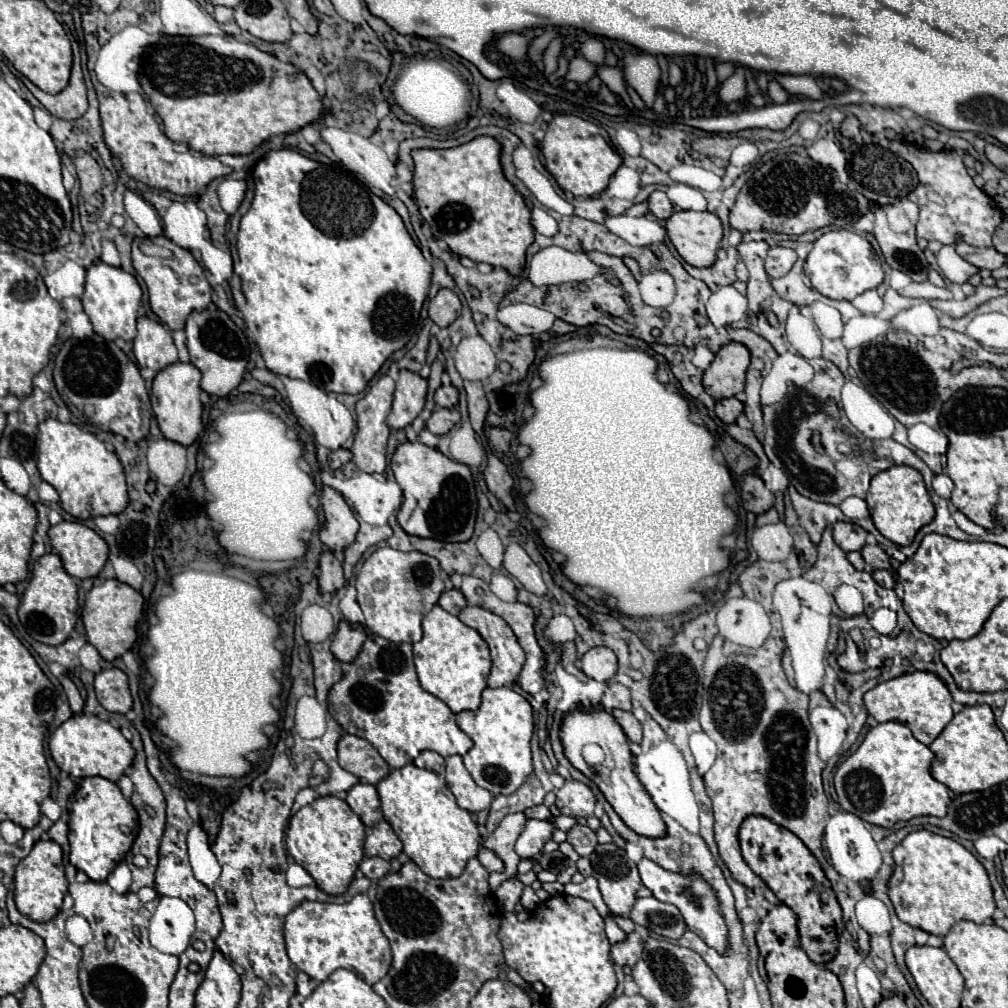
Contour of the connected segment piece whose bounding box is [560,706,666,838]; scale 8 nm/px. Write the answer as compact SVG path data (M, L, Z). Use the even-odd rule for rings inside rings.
M594 706L590 710L568 712L562 720L560 740L564 746L564 754L572 762L572 766L598 784L598 788L602 790L606 800L612 804L612 808L626 822L628 828L632 828L636 834L642 834L648 838L664 836L666 824L662 822L662 816L660 816L656 804L652 804L652 798L648 796L648 792L640 784L638 776L634 774L634 762L632 762L632 752L628 748L628 740L626 740L622 728L616 724L616 720L602 706ZM584 744L598 744L604 750L606 760L600 766L594 766L594 768L588 766L582 758Z

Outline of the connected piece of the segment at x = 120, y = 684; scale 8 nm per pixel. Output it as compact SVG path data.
M120 668L102 670L96 674L96 698L108 712L126 714L132 708L128 676Z

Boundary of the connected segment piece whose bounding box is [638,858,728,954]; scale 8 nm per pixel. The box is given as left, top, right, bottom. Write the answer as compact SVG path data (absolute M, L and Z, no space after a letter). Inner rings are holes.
M642 858L638 862L638 870L640 870L642 884L652 890L654 898L658 898L660 902L674 904L682 912L688 928L692 932L696 932L710 948L714 948L720 954L728 952L728 928L726 928L724 916L720 912L720 902L716 900L716 892L712 892L712 886L700 874L668 872L668 870L660 868L656 862L652 862L648 858Z

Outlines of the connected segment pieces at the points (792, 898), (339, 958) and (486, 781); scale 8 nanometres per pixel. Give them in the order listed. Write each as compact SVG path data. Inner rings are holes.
M746 816L739 828L738 839L742 856L752 872L766 882L780 902L796 912L798 934L804 952L816 964L826 964L832 960L838 948L836 926L842 922L842 910L826 874L820 868L820 862L798 836L764 816Z
M356 894L346 904L302 902L286 916L284 938L292 964L318 982L326 980L334 970L346 968L358 972L364 982L372 986L386 976L392 964L388 938L380 930L366 894Z
M486 688L482 704L474 712L458 712L456 724L472 738L474 746L464 756L464 766L472 780L492 796L516 792L532 774L530 740L534 734L534 714L530 702L510 688Z

